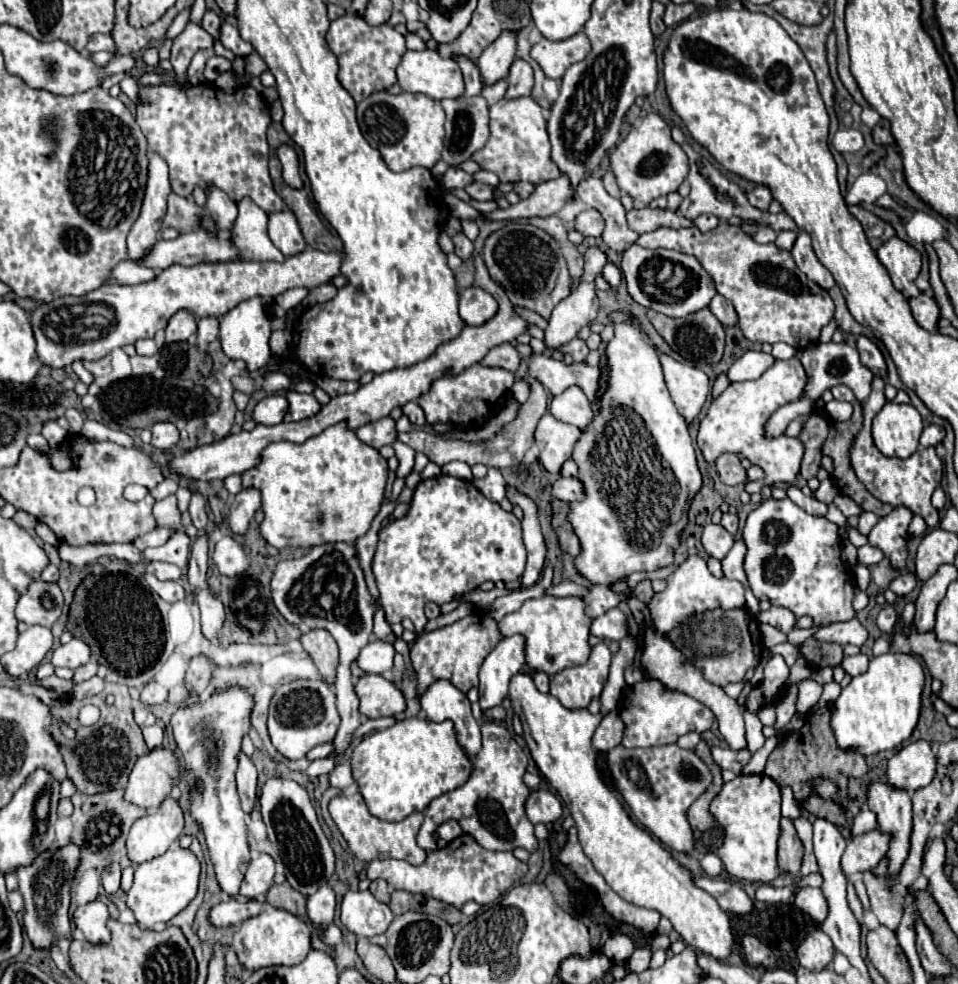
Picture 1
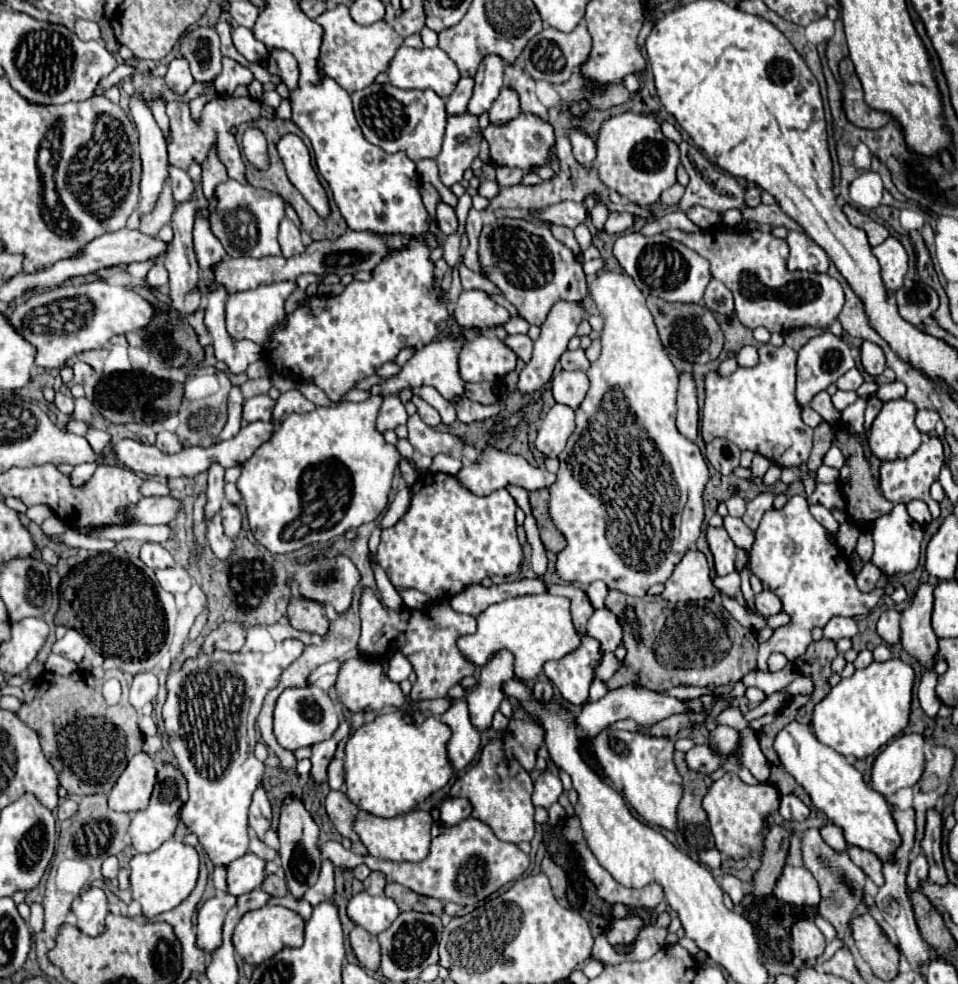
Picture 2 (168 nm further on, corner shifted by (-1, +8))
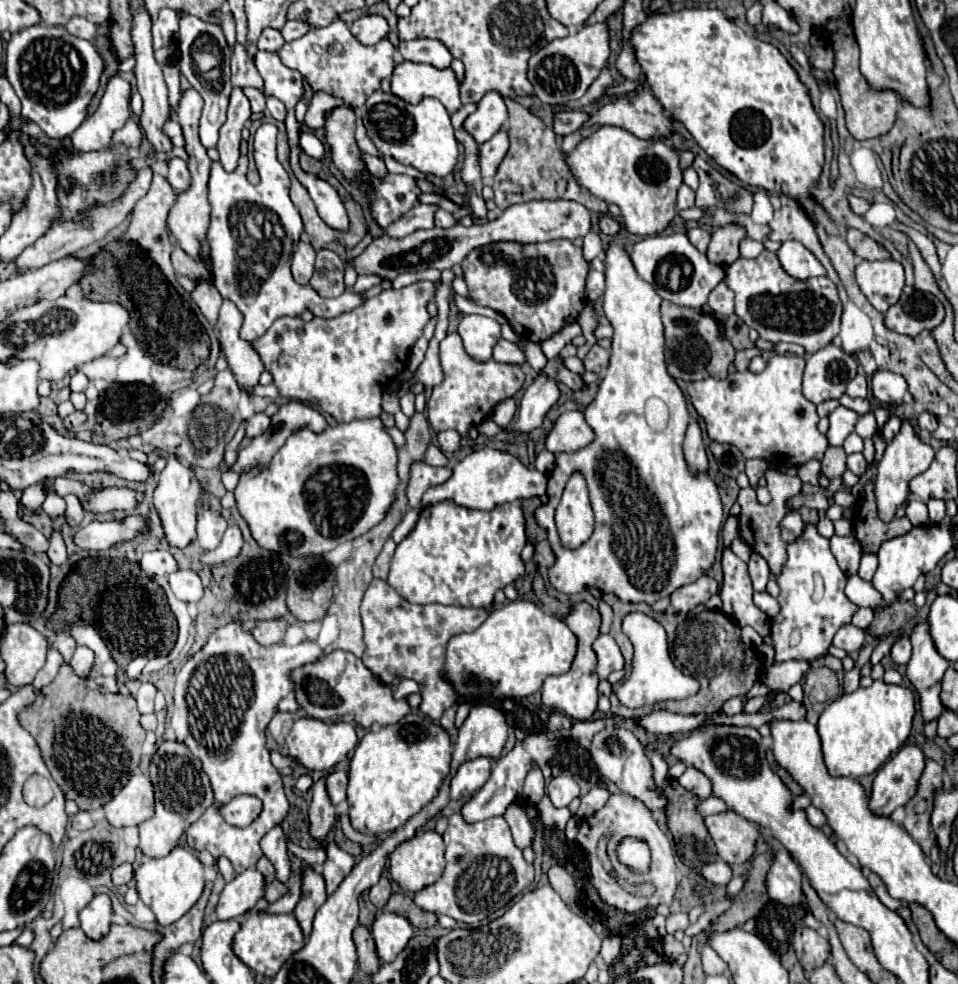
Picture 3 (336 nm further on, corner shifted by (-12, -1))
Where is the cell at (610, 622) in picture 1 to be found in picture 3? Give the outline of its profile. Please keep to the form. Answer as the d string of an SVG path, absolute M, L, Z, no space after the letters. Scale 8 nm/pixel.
M610 634L598 636L592 648L598 656L598 664L596 664L598 680L606 680L610 676L610 672L624 668L624 658L620 654L620 648L618 648L618 644L614 642L614 638Z

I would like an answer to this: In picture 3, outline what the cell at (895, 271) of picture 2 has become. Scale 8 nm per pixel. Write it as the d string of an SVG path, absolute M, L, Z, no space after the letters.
M894 260L884 262L858 262L856 266L856 282L860 292L868 298L868 302L884 312L892 304L898 302L904 288L904 270Z

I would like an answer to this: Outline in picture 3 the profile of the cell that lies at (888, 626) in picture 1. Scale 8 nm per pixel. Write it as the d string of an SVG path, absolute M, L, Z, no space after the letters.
M902 636L890 650L890 658L894 664L898 666L906 666L908 660L910 660L910 654L912 654L912 646L910 646L910 638L908 636Z

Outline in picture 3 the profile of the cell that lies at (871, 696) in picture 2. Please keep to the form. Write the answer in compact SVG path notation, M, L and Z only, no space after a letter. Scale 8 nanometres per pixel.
M876 680L870 688L858 688L830 702L818 720L824 762L830 776L860 778L876 772L910 736L914 716L914 696L904 686Z

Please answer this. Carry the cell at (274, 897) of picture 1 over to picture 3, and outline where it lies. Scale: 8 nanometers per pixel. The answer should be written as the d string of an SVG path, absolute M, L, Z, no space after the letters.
M278 880L268 882L268 884L264 886L264 900L266 900L268 904L272 904L272 902L276 902L278 898L282 898L286 892L288 892L286 884L282 884L282 882L278 882Z

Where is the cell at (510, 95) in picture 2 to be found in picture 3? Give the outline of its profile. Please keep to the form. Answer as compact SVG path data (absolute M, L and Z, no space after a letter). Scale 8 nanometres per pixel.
M500 130L486 144L480 146L480 170L484 178L492 178L496 174L506 150L508 150L506 130Z

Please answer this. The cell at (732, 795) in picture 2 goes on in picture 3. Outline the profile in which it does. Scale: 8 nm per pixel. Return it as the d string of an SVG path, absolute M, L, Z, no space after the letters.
M730 810L704 818L704 824L714 840L718 856L724 862L742 864L752 858L758 838L758 828L752 822Z

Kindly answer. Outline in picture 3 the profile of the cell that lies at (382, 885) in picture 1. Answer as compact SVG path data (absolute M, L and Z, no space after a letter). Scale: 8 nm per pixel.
M380 878L372 888L370 888L370 902L376 906L376 908L384 908L388 898L390 898L392 890L390 890L390 880L388 878Z

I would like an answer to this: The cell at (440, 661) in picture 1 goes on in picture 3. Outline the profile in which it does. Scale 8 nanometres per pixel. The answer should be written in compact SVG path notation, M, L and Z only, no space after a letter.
M374 580L362 600L360 606L362 624L364 624L364 652L362 662L380 682L392 686L396 690L398 680L412 678L424 688L420 690L422 702L420 710L432 720L440 720L442 714L458 700L454 688L440 678L440 670L444 666L446 642L460 632L476 630L486 618L486 608L458 608L458 606L418 606L404 602L384 580Z

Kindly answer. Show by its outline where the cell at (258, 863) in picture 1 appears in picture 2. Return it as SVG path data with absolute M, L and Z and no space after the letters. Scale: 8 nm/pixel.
M245 853L227 867L227 893L239 897L261 887L265 879L265 861L255 853Z

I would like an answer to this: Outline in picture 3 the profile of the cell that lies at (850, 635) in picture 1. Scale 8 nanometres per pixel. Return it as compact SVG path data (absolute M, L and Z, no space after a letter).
M846 624L842 626L836 634L834 634L834 640L832 644L836 648L844 648L846 652L852 652L852 650L860 650L864 646L864 630L862 628L856 628L852 624Z

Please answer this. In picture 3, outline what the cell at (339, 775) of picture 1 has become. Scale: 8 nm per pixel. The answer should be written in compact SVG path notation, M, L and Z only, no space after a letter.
M334 770L326 776L326 792L330 796L330 802L338 806L346 800L346 786L348 786L348 774L342 770Z

